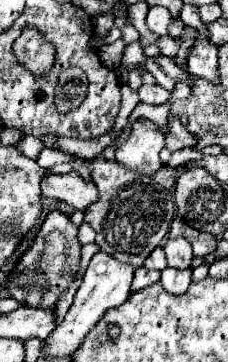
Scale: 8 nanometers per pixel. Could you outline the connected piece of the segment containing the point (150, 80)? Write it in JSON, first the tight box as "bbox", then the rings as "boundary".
{"bbox":[135,64,169,106],"boundary":[[[139,64],[139,66],[135,66],[135,68],[139,68],[141,74],[143,74],[143,86],[139,88],[139,98],[141,98],[141,102],[145,102],[145,104],[155,104],[155,106],[157,106],[157,104],[165,104],[165,102],[169,100],[169,92],[157,84],[157,80],[147,72],[145,64]]]}

